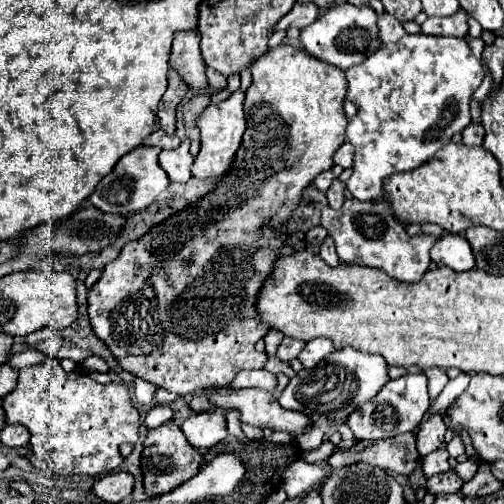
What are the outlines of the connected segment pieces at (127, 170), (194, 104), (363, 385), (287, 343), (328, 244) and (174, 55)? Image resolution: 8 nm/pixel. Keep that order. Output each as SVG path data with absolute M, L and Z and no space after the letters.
M139 146L133 152L125 154L99 184L97 190L89 196L91 204L107 214L129 214L137 210L145 210L155 202L155 198L169 186L169 176L159 164L159 148L157 146Z
M197 94L183 106L183 126L187 132L187 138L191 140L191 154L197 156L199 152L199 128L195 124L195 118L205 110L205 106L211 102L209 94Z
M353 348L335 350L327 358L327 366L317 366L313 370L301 370L289 380L287 388L279 396L279 404L288 410L301 410L313 418L313 422L327 418L339 422L357 410L363 402L373 398L377 390L387 382L387 364L379 354L365 354Z
M285 336L283 338L283 342L279 344L279 348L277 348L277 356L281 358L281 360L295 360L297 356L299 356L299 352L303 350L303 346L305 346L305 342L303 340L297 340L297 338L289 338L289 336Z
M329 236L323 240L323 246L321 246L321 250L319 250L319 256L321 256L329 266L337 266L337 264L339 264L339 256L337 256L337 252L335 252L335 244L333 244L333 240L331 240Z
M179 30L175 34L169 66L177 68L181 78L191 88L205 88L207 86L207 76L205 76L207 66L201 58L197 30Z

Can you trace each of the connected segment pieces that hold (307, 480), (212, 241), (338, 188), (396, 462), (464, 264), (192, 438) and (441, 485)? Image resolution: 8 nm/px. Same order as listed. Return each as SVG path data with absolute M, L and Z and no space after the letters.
M303 458L295 460L283 474L283 490L287 492L287 498L295 498L315 484L323 484L329 476L329 470L319 464L307 464Z
M281 44L273 50L269 50L267 54L257 58L249 70L251 70L251 84L249 84L247 96L245 96L247 130L245 130L241 146L233 158L229 174L217 178L215 190L211 190L209 194L199 198L195 204L191 204L191 206L183 208L181 212L169 216L167 220L159 222L145 236L141 236L133 242L127 242L121 248L119 256L103 268L101 278L89 290L89 296L87 296L93 332L109 346L109 350L119 360L119 364L133 376L149 380L149 382L153 382L169 392L175 392L179 396L187 396L187 394L201 392L207 388L223 388L223 386L227 388L239 370L263 368L267 354L259 354L255 350L255 342L261 340L269 332L269 326L257 314L257 296L259 296L263 282L271 276L277 258L281 254L293 254L293 248L285 240L285 236L289 236L289 232L281 232L281 228L287 226L293 212L297 210L297 206L301 202L301 192L315 180L317 174L321 174L323 170L329 170L333 166L333 154L345 142L345 126L347 126L347 118L343 112L345 74L341 70L337 70L335 66L321 64L321 62L317 62L317 58L309 58L309 54L305 54L305 50L293 48L289 44Z
M339 178L333 180L333 184L331 184L329 190L325 192L325 194L327 194L327 200L329 200L329 206L333 206L333 208L341 208L341 206L343 206L343 202L345 202L345 196L343 196L345 188L347 188L345 182L341 182Z
M407 432L395 438L377 440L377 442L359 440L349 450L335 450L327 458L327 464L331 468L341 468L355 462L365 462L371 466L379 466L387 472L409 476L415 470L417 460L419 460L419 454L415 450L415 436Z
M445 234L435 242L431 248L431 260L437 266L447 266L455 272L463 270L473 270L475 268L475 258L471 252L469 242L461 234Z
M207 410L201 414L193 414L187 420L183 420L181 430L191 446L199 450L211 448L227 436L225 414L221 410Z
M447 470L443 474L437 474L427 480L427 492L441 494L441 492L459 492L463 480L455 470Z

